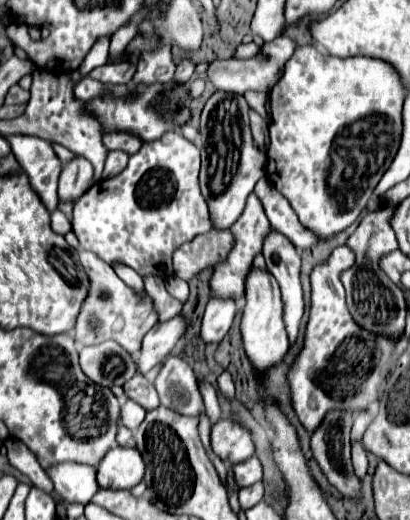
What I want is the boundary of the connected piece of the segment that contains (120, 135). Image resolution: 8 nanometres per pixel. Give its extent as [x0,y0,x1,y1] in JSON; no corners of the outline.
[105,131,141,149]

